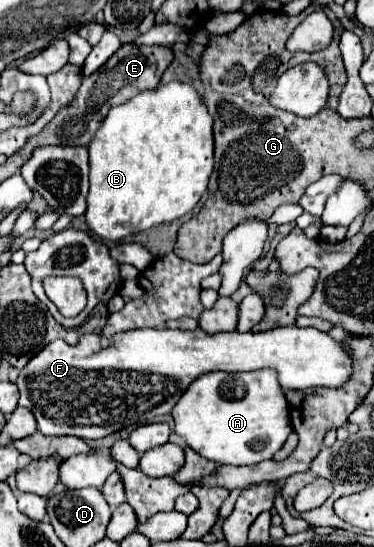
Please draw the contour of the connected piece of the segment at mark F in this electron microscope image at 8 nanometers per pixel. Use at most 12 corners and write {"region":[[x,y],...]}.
{"region":[[139,328],[53,340],[17,378],[49,436],[167,414],[211,370],[341,386],[315,328]]}

